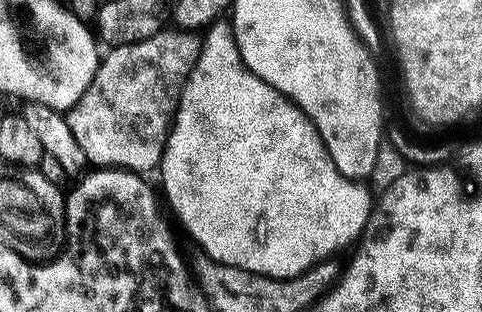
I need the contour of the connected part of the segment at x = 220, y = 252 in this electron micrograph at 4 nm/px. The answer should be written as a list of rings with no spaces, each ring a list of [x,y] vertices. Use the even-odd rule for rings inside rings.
[[[225,21],[214,22],[204,34],[197,63],[181,89],[181,100],[177,102],[177,113],[169,128],[169,139],[165,142],[164,153],[161,154],[160,171],[161,183],[165,186],[165,195],[169,198],[170,205],[190,235],[205,250],[202,252],[208,258],[225,263],[228,267],[238,267],[272,279],[294,279],[296,275],[301,275],[309,268],[333,257],[336,251],[343,250],[348,243],[356,244],[369,224],[369,216],[375,207],[374,196],[369,196],[364,182],[348,179],[343,173],[339,173],[335,161],[330,157],[329,150],[325,148],[325,143],[317,132],[317,126],[286,95],[280,95],[271,85],[267,85],[267,81],[247,69],[230,24]]]

